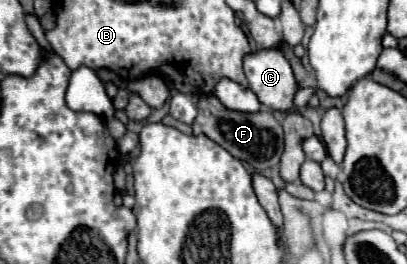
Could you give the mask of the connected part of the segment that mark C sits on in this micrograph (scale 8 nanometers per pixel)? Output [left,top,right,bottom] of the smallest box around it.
[243,48,297,112]

